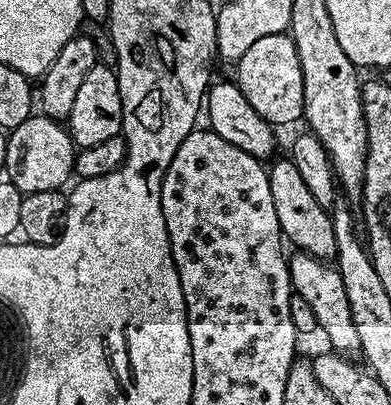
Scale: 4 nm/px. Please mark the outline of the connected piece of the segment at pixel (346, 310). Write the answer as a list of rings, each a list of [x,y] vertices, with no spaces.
[[[295,250],[289,256],[290,286],[293,294],[304,297],[316,313],[318,331],[326,334],[333,350],[338,353],[357,352],[360,348],[360,337],[356,334],[356,321],[352,321],[352,308],[348,305],[348,292],[344,289],[344,281],[340,277],[337,266],[325,259],[318,259],[307,251]]]

